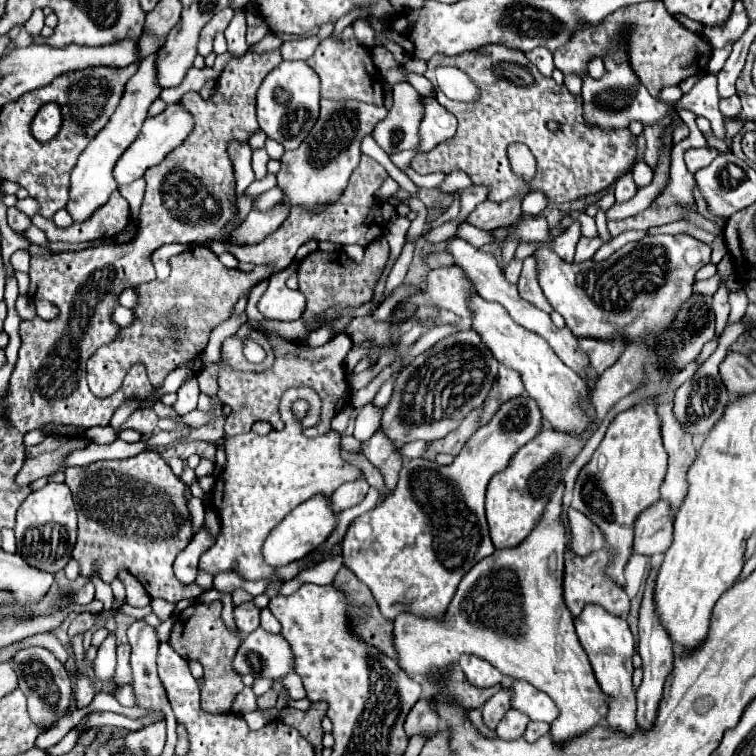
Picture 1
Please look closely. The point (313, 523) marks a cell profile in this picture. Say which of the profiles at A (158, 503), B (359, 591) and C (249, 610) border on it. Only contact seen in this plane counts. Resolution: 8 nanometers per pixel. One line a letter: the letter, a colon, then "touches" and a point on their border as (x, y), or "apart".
A: apart
B: apart
C: apart

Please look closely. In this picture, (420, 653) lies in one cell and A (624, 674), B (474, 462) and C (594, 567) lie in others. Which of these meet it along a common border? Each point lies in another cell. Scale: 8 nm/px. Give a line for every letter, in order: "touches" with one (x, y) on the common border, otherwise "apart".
A: touches (591, 667)
B: touches (451, 598)
C: touches (562, 583)

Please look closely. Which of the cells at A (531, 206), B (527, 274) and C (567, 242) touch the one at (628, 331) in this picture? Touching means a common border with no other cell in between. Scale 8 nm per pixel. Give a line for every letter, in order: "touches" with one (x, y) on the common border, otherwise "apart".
A: touches (530, 215)
B: touches (540, 285)
C: touches (558, 253)

